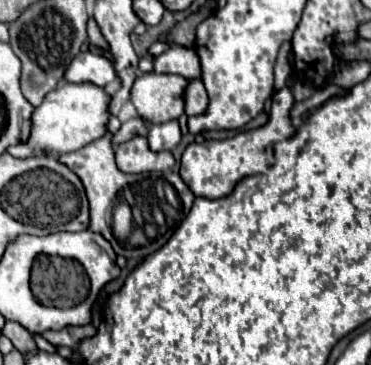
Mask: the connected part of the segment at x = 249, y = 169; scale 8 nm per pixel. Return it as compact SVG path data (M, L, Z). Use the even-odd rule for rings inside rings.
M283 88L273 96L271 118L265 126L261 126L261 130L241 131L227 140L205 140L203 144L191 142L181 156L181 178L189 186L189 190L195 196L217 200L229 196L239 180L267 170L273 162L273 146L295 134L295 126L289 118L289 110L293 108L293 104L295 100L291 90Z

